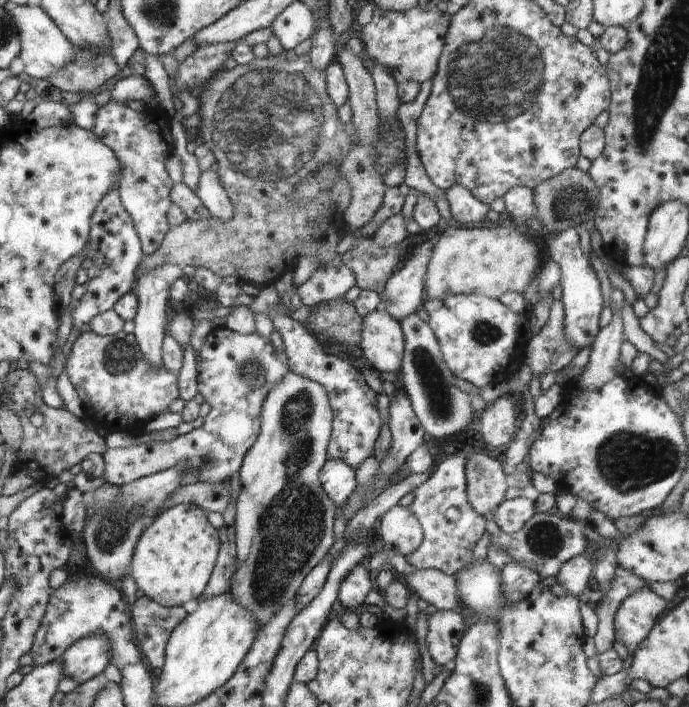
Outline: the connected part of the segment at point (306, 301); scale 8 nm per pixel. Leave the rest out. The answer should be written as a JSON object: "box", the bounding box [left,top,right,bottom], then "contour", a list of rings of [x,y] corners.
{"box":[297,264,356,306],"contour":[[[342,264],[322,266],[310,278],[297,287],[304,306],[317,306],[343,298],[344,294],[356,285],[352,271]]]}

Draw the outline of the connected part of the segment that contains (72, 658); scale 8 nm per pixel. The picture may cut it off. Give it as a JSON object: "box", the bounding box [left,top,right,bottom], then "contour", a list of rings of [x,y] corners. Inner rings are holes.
{"box":[61,635,110,684],"contour":[[[103,635],[81,638],[61,656],[62,677],[71,678],[82,684],[99,674],[110,660],[110,649],[107,638]]]}

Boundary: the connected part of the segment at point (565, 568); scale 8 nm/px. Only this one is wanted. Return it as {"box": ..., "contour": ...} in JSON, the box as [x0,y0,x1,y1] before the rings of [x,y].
{"box":[555,555,592,597],"contour":[[[576,555],[567,560],[555,576],[572,596],[579,597],[589,585],[592,576],[592,564],[583,555]]]}

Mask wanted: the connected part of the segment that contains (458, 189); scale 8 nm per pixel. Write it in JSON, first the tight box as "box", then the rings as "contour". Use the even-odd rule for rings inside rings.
{"box":[445,185,490,226],"contour":[[[460,185],[451,186],[445,191],[445,198],[450,205],[453,216],[452,223],[464,226],[468,222],[482,222],[486,219],[486,213],[490,210],[488,205],[481,203],[472,193]]]}

